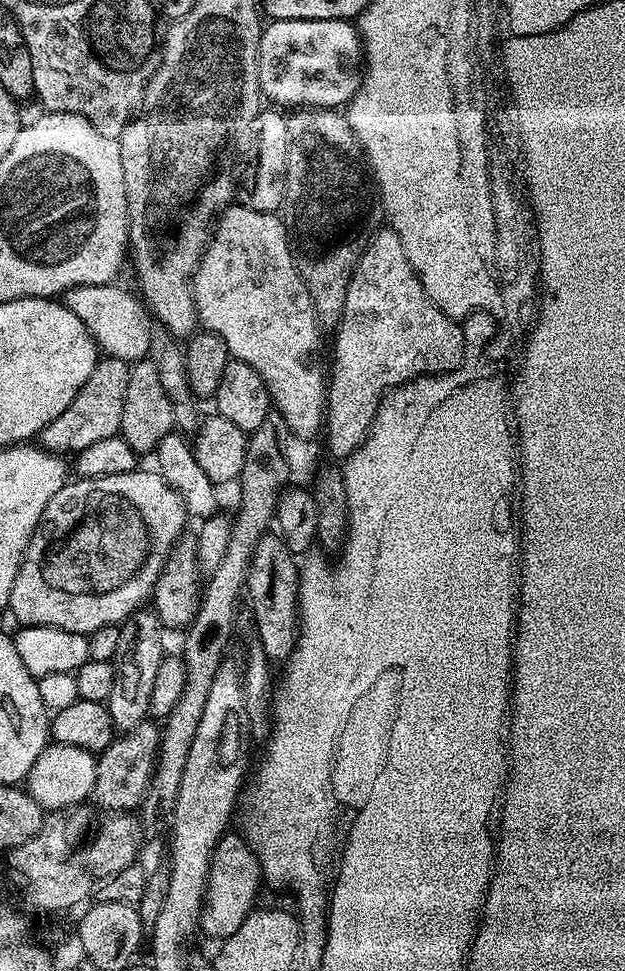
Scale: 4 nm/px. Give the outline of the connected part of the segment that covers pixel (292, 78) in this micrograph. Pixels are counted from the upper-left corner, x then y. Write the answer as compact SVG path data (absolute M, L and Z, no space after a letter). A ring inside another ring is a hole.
M272 20L263 25L260 33L260 45L258 46L258 78L260 79L260 90L265 97L268 96L276 104L292 104L288 106L311 106L313 108L339 109L347 105L348 101L356 97L356 91L366 69L364 42L355 23L347 20Z

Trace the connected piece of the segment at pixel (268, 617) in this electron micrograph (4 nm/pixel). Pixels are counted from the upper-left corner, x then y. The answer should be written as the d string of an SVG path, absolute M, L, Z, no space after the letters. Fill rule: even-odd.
M269 534L262 537L258 546L254 546L252 561L248 567L246 587L246 600L252 603L252 620L256 623L256 636L258 645L265 652L269 661L287 661L296 649L296 639L300 634L300 586L302 572L296 569L297 557L284 545L281 537Z

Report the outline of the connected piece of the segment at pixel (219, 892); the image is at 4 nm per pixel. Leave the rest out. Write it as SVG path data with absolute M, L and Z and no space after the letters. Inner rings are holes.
M234 832L224 833L216 843L209 866L206 890L200 916L199 929L217 940L223 940L234 934L242 924L244 912L251 903L252 892L256 887L258 861L255 852L248 852L250 843L243 835Z

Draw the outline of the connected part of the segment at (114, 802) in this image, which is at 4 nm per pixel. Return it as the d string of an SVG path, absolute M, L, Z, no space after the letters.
M147 718L133 729L117 735L112 744L96 756L96 773L91 799L101 809L132 812L141 807L144 796L152 784L151 776L156 770L157 757L160 755L160 738L161 725L155 719Z

